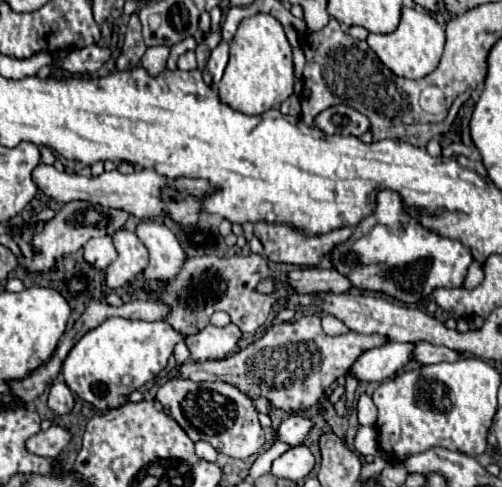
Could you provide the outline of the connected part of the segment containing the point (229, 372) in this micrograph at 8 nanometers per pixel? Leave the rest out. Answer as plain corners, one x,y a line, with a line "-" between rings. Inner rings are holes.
302,316
300,320
272,326
260,340
252,342
236,354
230,354
228,358
208,362
186,360
180,366
180,372
184,378
190,378
194,382
230,382
250,398
270,398
272,404
286,414
304,414
320,400
326,388
330,388
338,378
348,374
348,370
362,352
382,346
384,342
386,338
382,338
380,334
366,336
352,330
342,336
328,336
320,326
318,316

